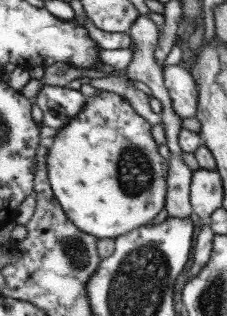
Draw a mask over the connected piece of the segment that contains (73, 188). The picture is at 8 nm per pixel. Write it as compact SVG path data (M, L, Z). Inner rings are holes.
M97 90L94 96L86 98L86 104L82 108L82 112L78 113L70 122L68 122L52 139L46 142L46 159L45 168L47 169L47 178L51 187L51 192L60 205L62 212L65 213L66 218L72 222L80 231L93 235L97 239L116 238L119 235L124 235L127 231L132 231L136 227L146 225L151 222L158 212L162 210L165 201L165 177L167 174L167 162L158 154L158 145L152 140L150 134L151 126L144 121L140 115L137 115L132 107L116 93L110 91Z

